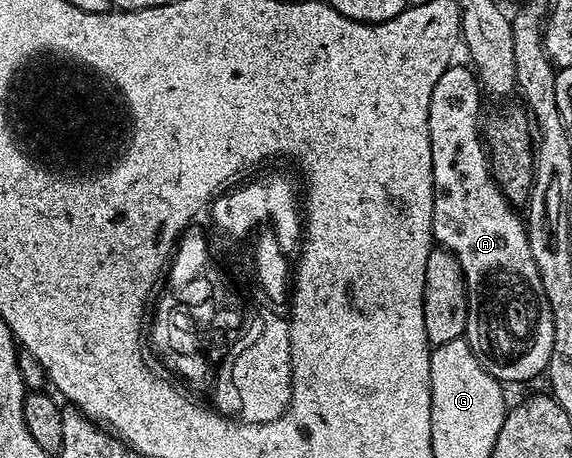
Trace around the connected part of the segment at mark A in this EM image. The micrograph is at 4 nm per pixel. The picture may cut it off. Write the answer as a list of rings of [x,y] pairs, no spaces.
[[[448,65],[441,79],[437,79],[437,87],[433,87],[433,95],[429,99],[431,174],[435,184],[431,235],[436,246],[455,256],[463,272],[463,282],[467,288],[465,339],[477,357],[477,363],[481,363],[481,367],[485,367],[485,371],[501,383],[531,381],[534,377],[542,378],[551,361],[553,315],[549,311],[549,299],[545,299],[545,287],[541,287],[541,275],[537,275],[537,263],[533,263],[533,251],[529,251],[524,218],[515,214],[518,212],[491,178],[481,125],[479,129],[481,86],[474,72],[464,65]]]

